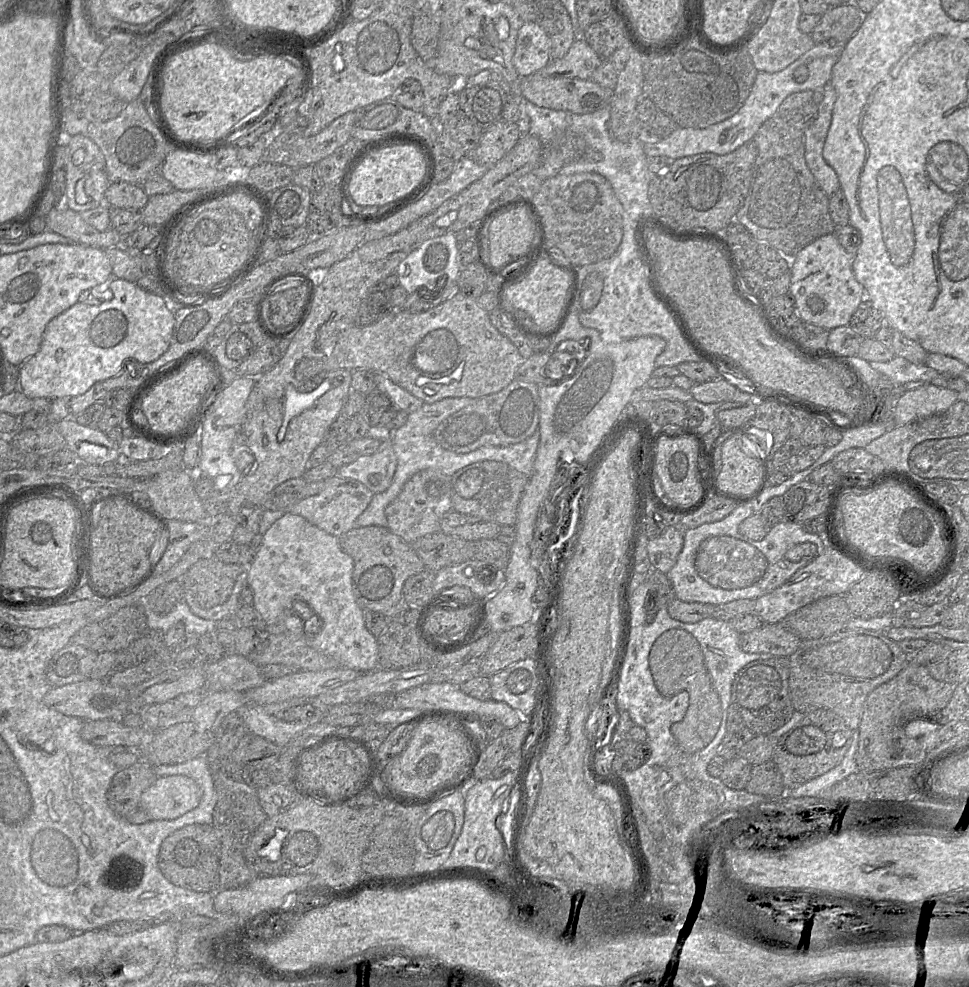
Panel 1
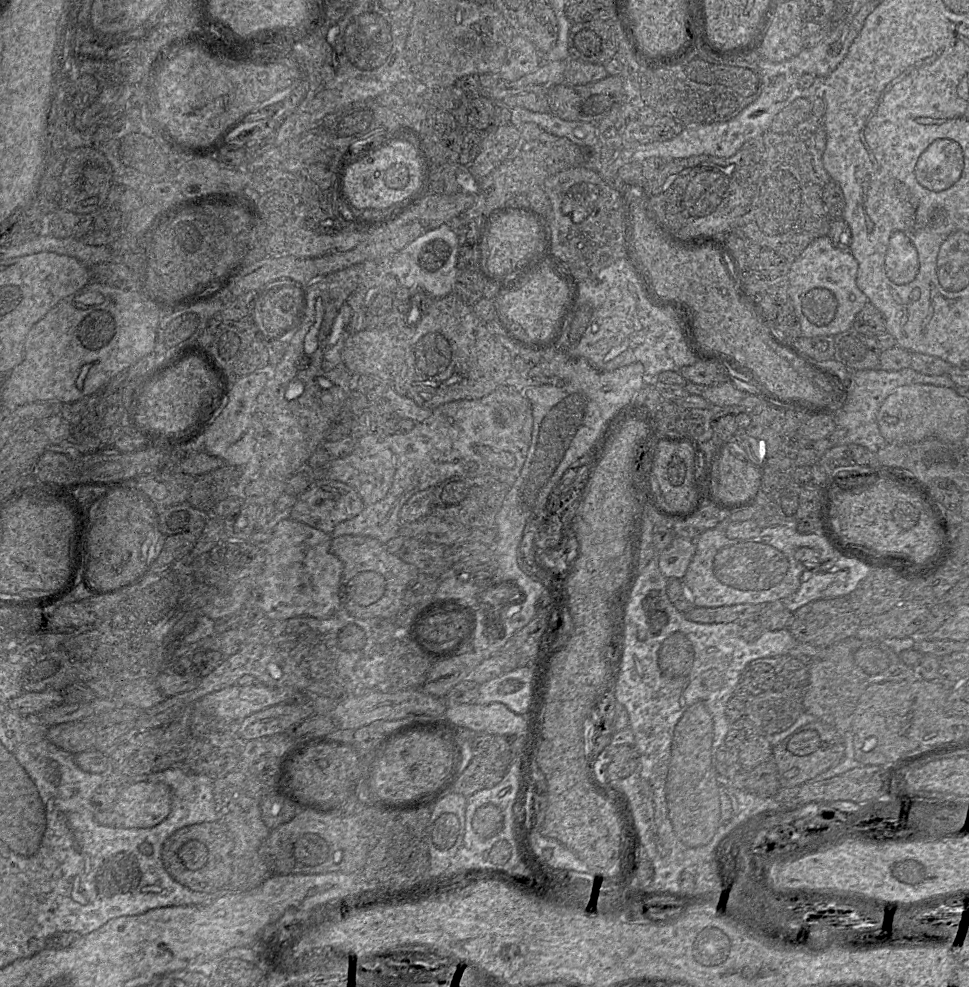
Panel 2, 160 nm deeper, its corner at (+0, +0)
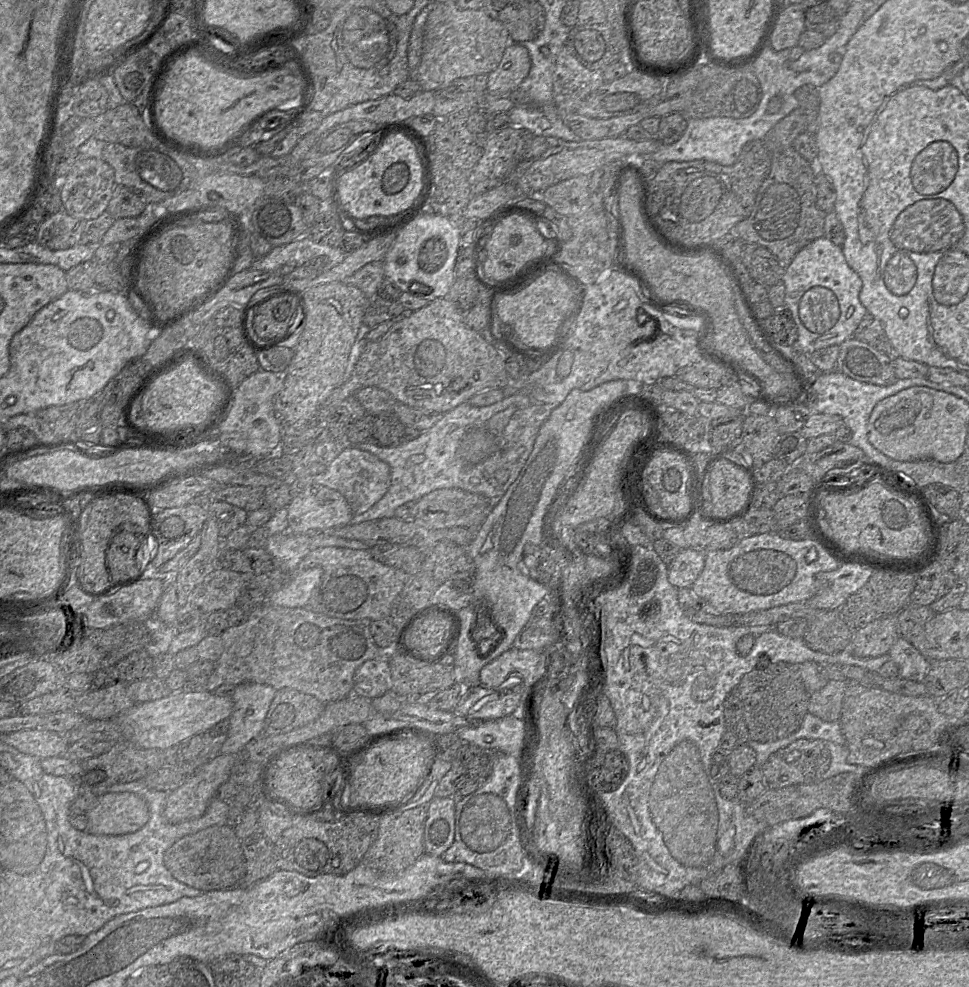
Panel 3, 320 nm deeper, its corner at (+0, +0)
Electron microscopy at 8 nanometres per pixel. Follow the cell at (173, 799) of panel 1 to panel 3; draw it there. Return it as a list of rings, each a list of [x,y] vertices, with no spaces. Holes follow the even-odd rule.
[[[109,792],[99,797],[97,804],[88,812],[88,832],[96,835],[122,835],[141,829],[149,820],[146,801],[131,792]]]

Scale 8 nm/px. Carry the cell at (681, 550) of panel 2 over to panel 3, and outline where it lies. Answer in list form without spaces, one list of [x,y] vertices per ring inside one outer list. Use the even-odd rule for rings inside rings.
[[[692,548],[681,549],[668,566],[668,580],[676,588],[690,588],[704,568],[705,553]]]

